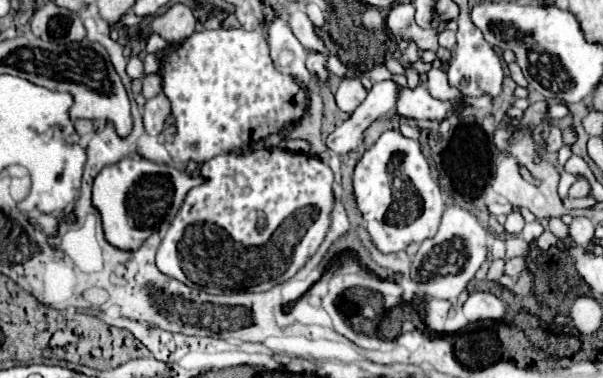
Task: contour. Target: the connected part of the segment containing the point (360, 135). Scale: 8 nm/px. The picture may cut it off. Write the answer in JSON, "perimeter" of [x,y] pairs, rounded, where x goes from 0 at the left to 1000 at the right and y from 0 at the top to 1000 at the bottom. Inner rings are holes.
{"perimeter":[[[653,214],[620,220],[620,230],[610,241],[610,257],[597,272],[597,283],[574,320],[567,320],[567,331],[554,336],[554,347],[541,357],[541,389],[561,410],[587,399],[594,384],[604,378],[604,347],[630,304],[653,294],[657,251],[660,225]]]}

